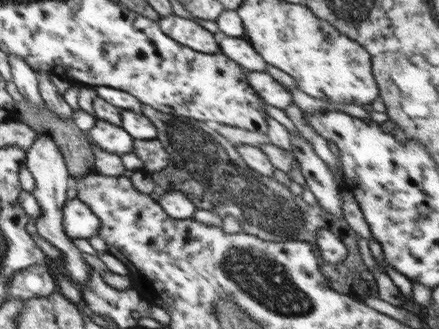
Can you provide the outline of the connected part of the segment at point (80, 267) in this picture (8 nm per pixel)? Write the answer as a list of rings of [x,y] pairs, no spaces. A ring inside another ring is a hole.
[[[39,135],[34,141],[34,145],[27,151],[27,168],[33,173],[33,178],[36,182],[34,197],[38,200],[41,207],[41,216],[36,220],[37,232],[40,237],[47,239],[54,247],[57,247],[63,255],[66,263],[66,275],[78,287],[82,287],[88,279],[89,271],[92,267],[82,256],[82,252],[72,243],[72,239],[66,235],[64,231],[63,207],[67,202],[66,190],[69,171],[64,161],[64,156],[60,153],[58,145],[52,141],[52,138],[47,135]]]

